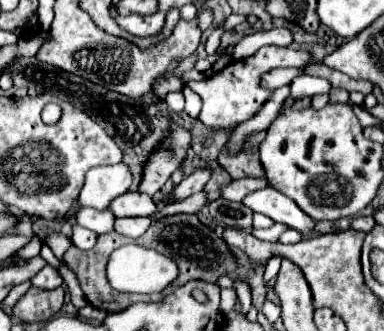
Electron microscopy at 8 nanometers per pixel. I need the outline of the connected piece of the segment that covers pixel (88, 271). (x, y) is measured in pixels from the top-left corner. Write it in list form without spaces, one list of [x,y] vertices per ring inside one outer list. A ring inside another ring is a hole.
[[[110,232],[110,234],[104,234],[104,236],[98,236],[98,244],[92,248],[92,250],[80,250],[76,246],[70,246],[66,250],[66,254],[62,256],[62,260],[66,262],[66,266],[76,274],[78,282],[80,282],[80,288],[86,296],[86,300],[94,306],[94,308],[100,308],[100,310],[106,310],[106,312],[116,312],[116,310],[124,310],[128,308],[130,304],[138,302],[138,300],[160,300],[164,298],[164,292],[162,294],[154,294],[154,296],[142,296],[142,294],[122,294],[122,292],[116,292],[112,290],[112,286],[108,286],[108,278],[106,278],[106,262],[108,262],[108,256],[112,254],[112,250],[120,248],[122,246],[122,236],[118,232]]]

